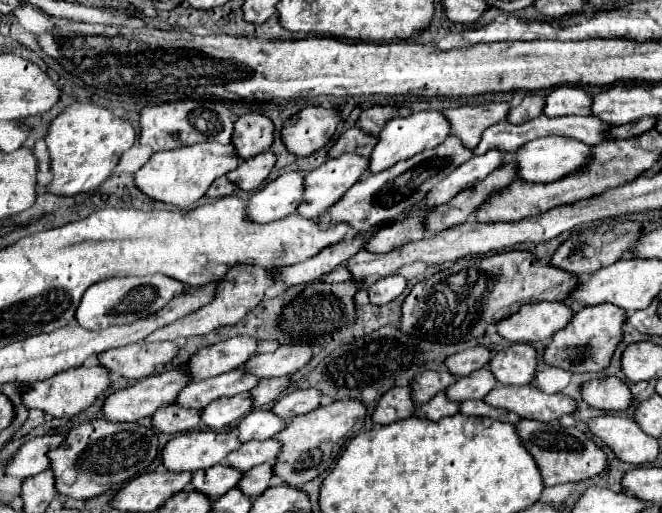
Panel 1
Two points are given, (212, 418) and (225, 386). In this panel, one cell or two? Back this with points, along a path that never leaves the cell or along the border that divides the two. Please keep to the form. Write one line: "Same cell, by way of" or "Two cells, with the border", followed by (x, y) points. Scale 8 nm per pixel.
Two cells, with the border (203, 409), (215, 400), (251, 391)

